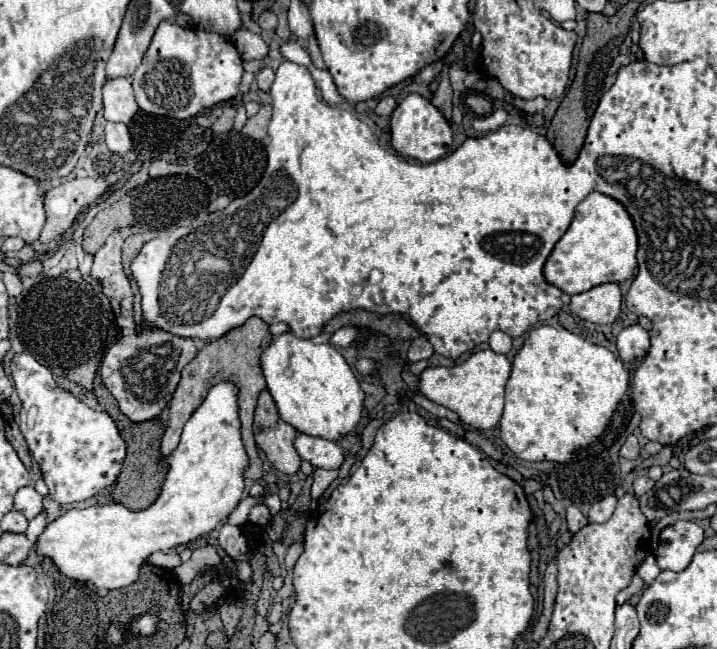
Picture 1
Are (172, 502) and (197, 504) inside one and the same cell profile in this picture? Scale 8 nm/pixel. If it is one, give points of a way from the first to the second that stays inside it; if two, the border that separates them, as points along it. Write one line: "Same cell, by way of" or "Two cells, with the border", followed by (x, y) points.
Same cell, by way of (185, 502)

